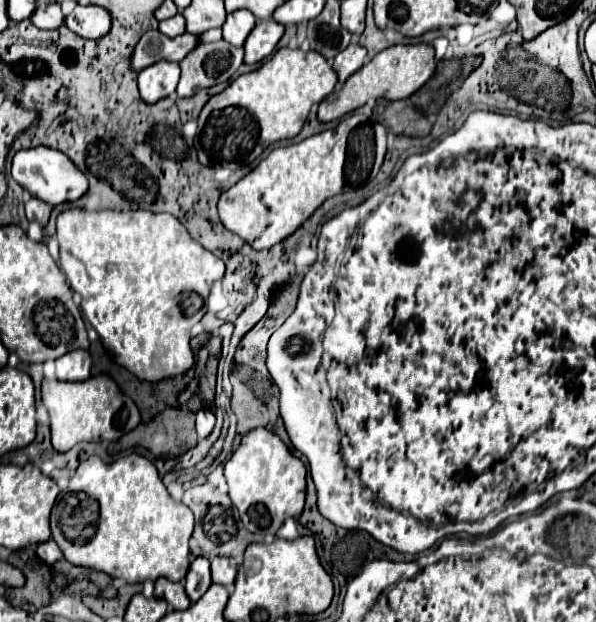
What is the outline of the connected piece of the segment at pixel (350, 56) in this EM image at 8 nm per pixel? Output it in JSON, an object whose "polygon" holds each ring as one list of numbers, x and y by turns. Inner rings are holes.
{"polygon":[[351,43,345,51,341,51,333,63,333,69,339,75,339,83,345,83,357,69,365,65,365,61,367,61,367,49,361,45]]}

